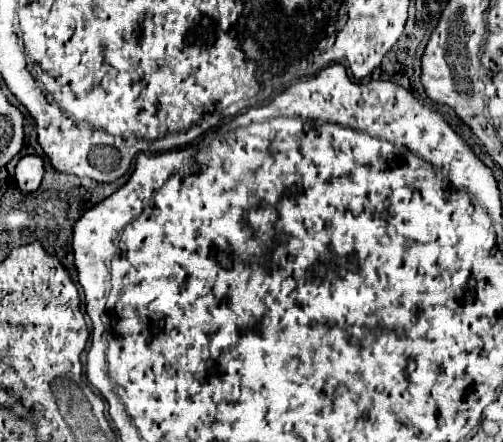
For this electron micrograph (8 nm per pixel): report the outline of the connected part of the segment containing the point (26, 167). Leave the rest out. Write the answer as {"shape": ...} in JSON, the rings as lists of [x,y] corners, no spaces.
{"shape":[[[26,154],[16,164],[16,184],[22,192],[38,190],[44,178],[44,158],[36,154]]]}

